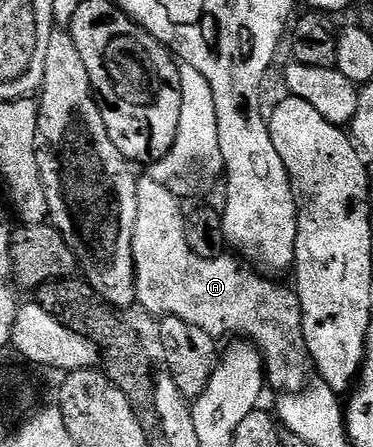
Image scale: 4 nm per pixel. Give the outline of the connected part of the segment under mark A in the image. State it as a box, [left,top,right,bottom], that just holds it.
[133,175,314,394]

